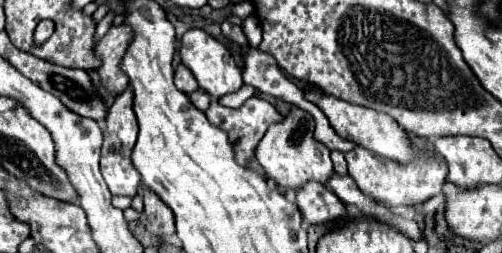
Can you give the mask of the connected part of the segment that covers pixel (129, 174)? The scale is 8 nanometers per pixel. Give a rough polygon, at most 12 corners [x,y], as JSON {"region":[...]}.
{"region":[[132,89],[106,115],[100,169],[112,195],[140,185],[130,155],[138,135]]}

